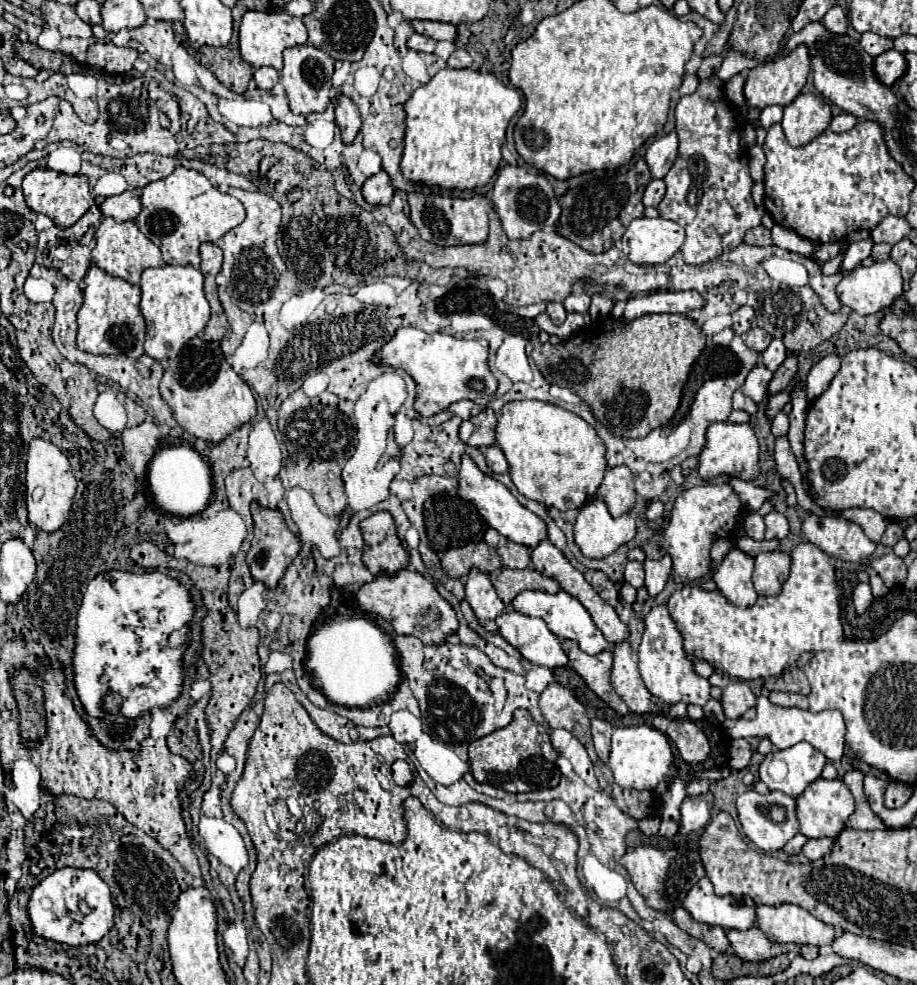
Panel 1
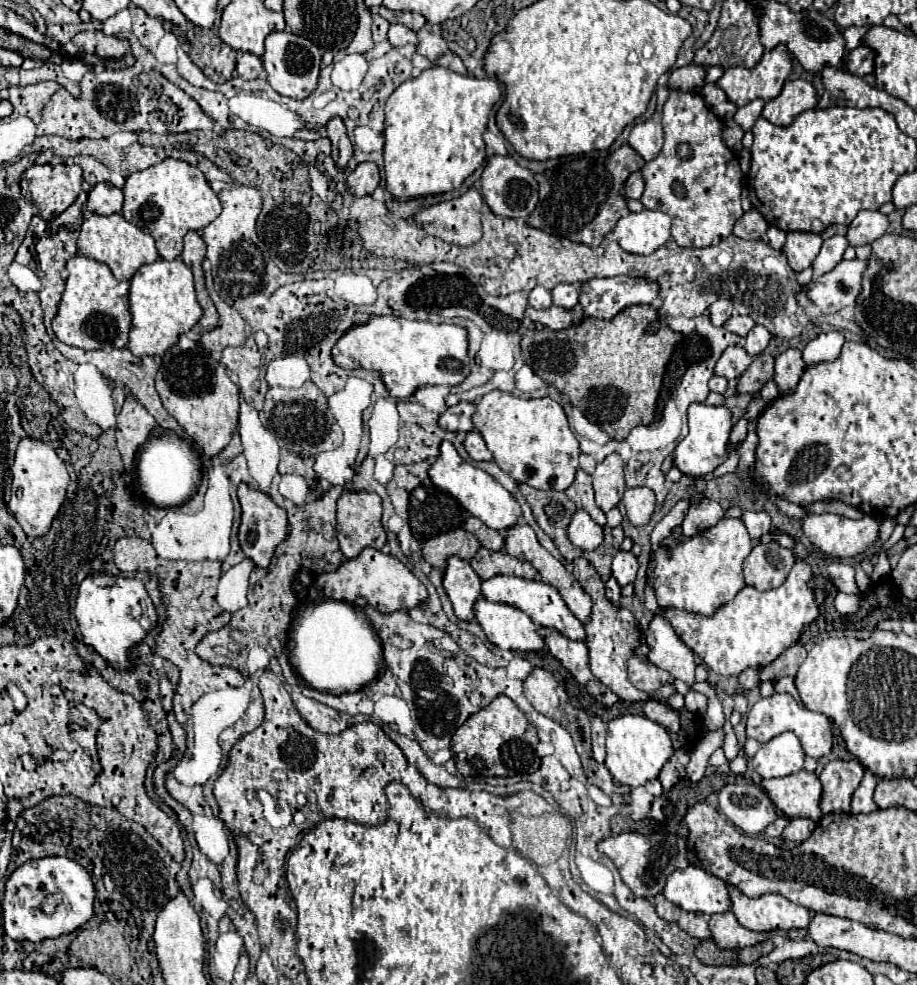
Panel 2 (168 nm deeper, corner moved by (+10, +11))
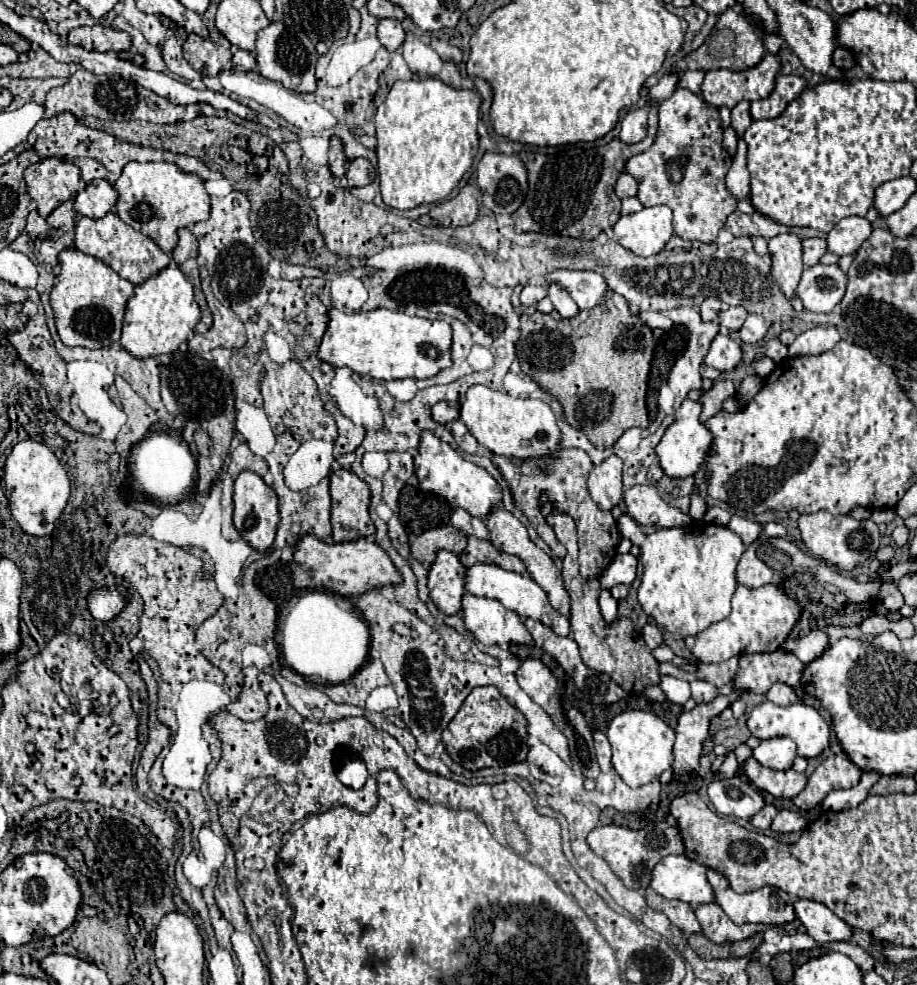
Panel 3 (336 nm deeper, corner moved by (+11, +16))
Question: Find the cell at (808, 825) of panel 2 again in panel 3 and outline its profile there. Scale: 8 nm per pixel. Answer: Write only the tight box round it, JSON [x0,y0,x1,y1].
[772,810,806,832]

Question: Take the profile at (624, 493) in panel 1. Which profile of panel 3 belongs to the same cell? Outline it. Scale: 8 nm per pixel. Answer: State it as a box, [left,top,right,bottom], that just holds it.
[588,454,622,510]

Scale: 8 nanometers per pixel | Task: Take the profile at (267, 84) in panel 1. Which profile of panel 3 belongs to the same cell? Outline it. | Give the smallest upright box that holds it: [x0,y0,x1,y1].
[232,50,256,72]

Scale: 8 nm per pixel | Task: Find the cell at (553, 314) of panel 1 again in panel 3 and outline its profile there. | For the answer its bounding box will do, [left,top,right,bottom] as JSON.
[520,286,546,308]

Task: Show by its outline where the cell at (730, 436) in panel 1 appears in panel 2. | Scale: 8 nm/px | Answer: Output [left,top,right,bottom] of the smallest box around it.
[673,403,731,477]

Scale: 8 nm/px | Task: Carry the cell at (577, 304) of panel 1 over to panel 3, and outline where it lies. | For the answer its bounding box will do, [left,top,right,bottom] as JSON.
[548,284,578,318]

